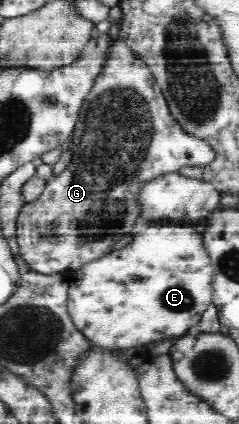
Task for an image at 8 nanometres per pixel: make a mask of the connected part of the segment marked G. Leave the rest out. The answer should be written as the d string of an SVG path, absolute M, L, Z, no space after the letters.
M117 40L111 49L111 62L108 63L106 69L99 76L95 87L90 91L88 98L83 103L79 122L68 144L74 150L74 159L72 159L70 167L66 168L59 176L55 175L45 185L40 197L23 207L17 219L17 231L19 235L16 238L19 240L19 248L23 254L23 258L30 264L32 270L46 275L50 275L50 273L62 273L62 271L68 271L68 269L78 271L81 267L86 266L87 263L95 262L97 259L111 254L114 251L116 241L120 241L124 235L131 233L130 229L134 227L136 221L136 199L138 199L136 193L138 193L140 185L146 179L152 179L156 175L164 175L168 171L179 171L182 167L211 164L215 160L215 152L212 146L205 139L200 139L199 136L192 135L186 131L179 120L171 114L171 108L164 98L160 85L157 83L156 74L152 71L151 65L148 64L148 60L144 60L144 56L140 56L138 52L134 52L132 48L128 47L121 40Z

